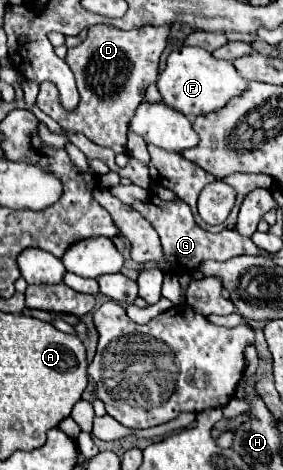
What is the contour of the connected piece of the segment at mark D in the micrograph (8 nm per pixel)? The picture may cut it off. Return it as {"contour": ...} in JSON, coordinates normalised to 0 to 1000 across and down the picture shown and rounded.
{"contour":[[[314,55],[307,81],[237,106],[230,132],[258,149],[279,191],[279,221],[265,234],[230,234],[208,213],[201,183],[152,174],[131,226],[173,243],[223,277],[293,281],[322,302],[392,315],[406,328],[449,323],[449,264],[477,230],[505,217],[512,187],[555,170],[562,123],[590,98],[604,55],[491,55],[470,64],[413,64],[406,55]]]}

